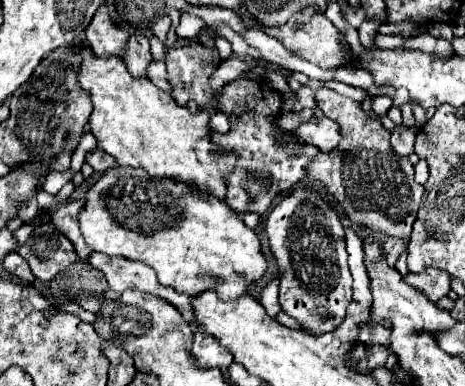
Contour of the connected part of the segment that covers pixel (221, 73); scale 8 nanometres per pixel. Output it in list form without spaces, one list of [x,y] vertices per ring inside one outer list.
[[[232,55],[232,57],[226,59],[226,61],[222,61],[222,63],[218,65],[218,69],[216,69],[216,71],[212,73],[212,77],[210,77],[210,87],[212,87],[212,91],[214,91],[214,93],[222,93],[222,85],[226,85],[226,83],[230,83],[230,81],[236,81],[236,79],[240,77],[240,73],[246,71],[246,69],[248,69],[248,63],[238,61],[236,55]]]

